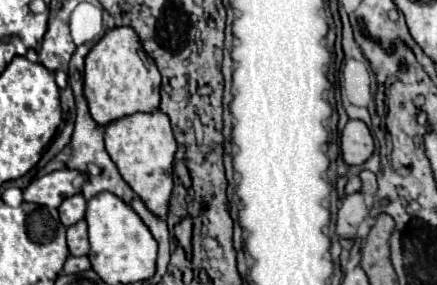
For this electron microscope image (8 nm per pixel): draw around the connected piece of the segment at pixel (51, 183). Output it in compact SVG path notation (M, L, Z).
M54 170L42 178L36 178L24 190L24 200L56 208L64 198L78 194L78 190L72 186L72 180L78 174L78 170Z

